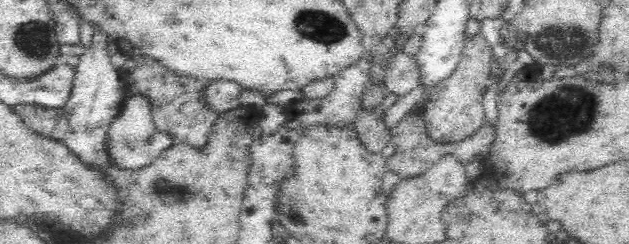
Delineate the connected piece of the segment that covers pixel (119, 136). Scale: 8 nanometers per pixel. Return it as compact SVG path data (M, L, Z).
M142 95L128 96L120 115L114 120L109 131L109 144L113 164L122 169L138 170L150 166L166 150L174 146L169 135L160 133L153 122L150 101Z

